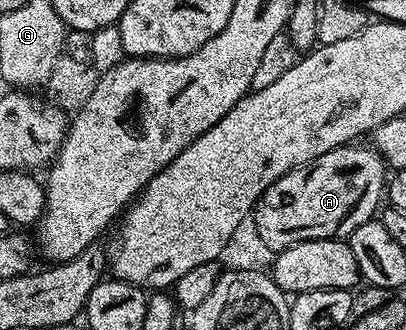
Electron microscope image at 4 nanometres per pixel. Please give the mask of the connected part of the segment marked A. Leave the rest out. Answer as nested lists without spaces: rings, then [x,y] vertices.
[[[346,145],[331,149],[315,157],[311,162],[291,169],[261,194],[261,199],[252,215],[260,236],[274,253],[303,241],[348,237],[356,227],[378,214],[383,203],[383,194],[387,189],[387,164],[372,146],[357,146],[361,145]]]

